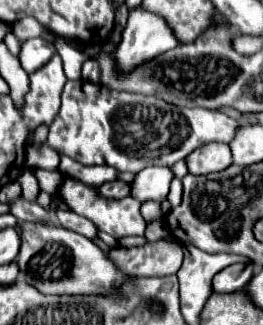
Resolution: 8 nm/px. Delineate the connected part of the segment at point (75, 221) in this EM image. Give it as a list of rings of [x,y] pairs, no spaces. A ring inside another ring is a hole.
[[[57,210],[56,216],[60,225],[69,230],[73,230],[73,232],[79,232],[79,234],[83,234],[83,236],[87,236],[89,240],[93,240],[95,236],[97,236],[97,228],[93,226],[93,222],[89,222],[87,218],[83,218],[83,216],[77,216],[77,214],[73,214],[73,212],[69,212],[69,210]]]

